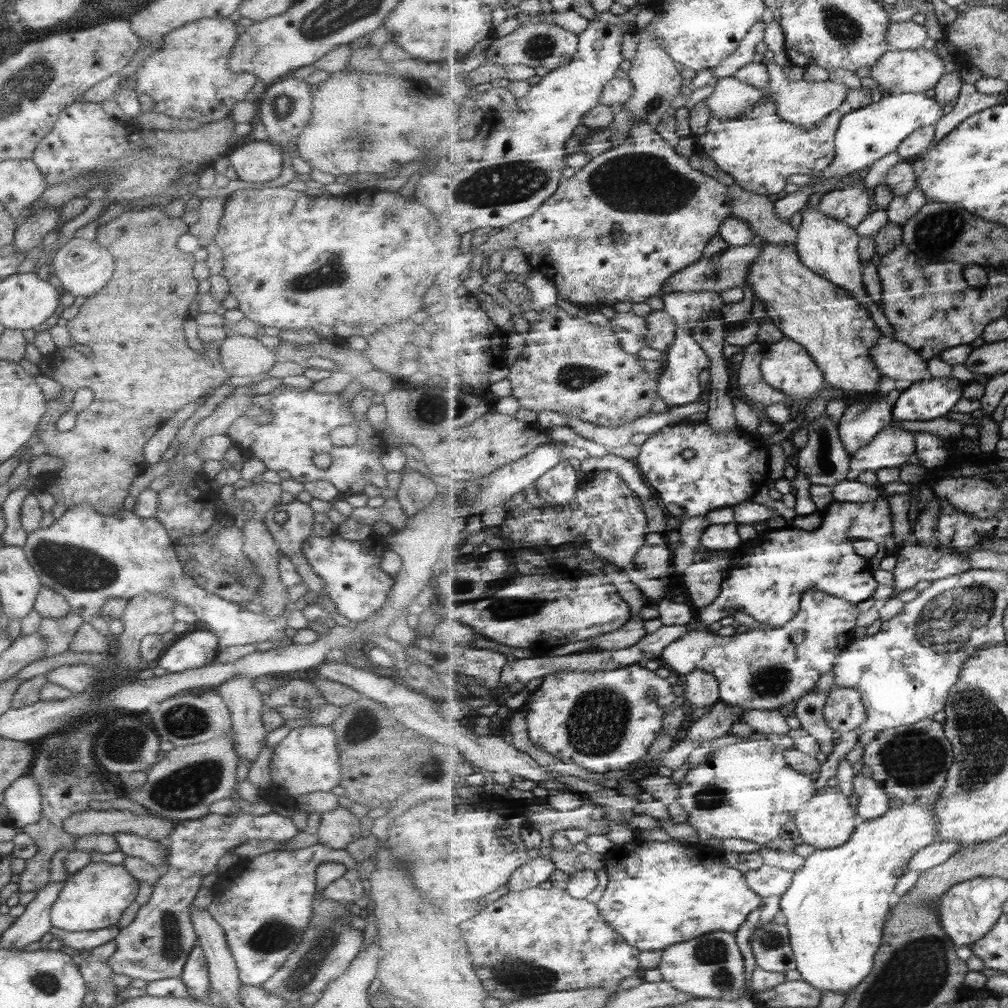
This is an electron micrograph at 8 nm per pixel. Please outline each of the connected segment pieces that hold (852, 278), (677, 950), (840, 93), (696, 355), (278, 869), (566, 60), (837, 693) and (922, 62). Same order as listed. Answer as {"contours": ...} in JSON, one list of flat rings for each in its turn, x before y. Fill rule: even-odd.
{"contours":[[[817,207,807,209,802,214,802,225,798,230,796,247,803,264,807,268,814,269,819,276,827,278,830,282,846,289,851,296,870,308,871,316,880,328,883,335,896,338,896,332,882,306,869,297,865,282,862,256,859,254,860,240,862,236,857,233,856,228,851,228,835,218,829,218,819,212]],[[715,931,693,940,664,948,659,970,665,981,697,999,737,1000,751,997,746,986,746,960,740,951,736,933]],[[774,61,767,62,767,65,770,72,770,83,767,88,763,88,764,96,767,95,777,105,779,116,783,116,789,123,811,128,835,112,843,103,850,101,852,91,838,80,807,82,807,80,800,79,791,81,787,79,786,67,775,65]],[[678,326,675,340,666,351,667,363,658,383,660,398,670,406,685,406,691,402,698,402,703,394,701,393,703,392,703,370,710,367,710,357,689,327]],[[313,844,296,850,275,850,241,860,219,875,212,889,212,900,204,908,223,929,227,948,233,957,241,984,259,987,295,950,302,930,311,920,311,903,315,895,343,905,364,896,363,880,356,871,357,864,344,850,323,844],[323,862,345,866,343,876,317,891,315,868]],[[539,14,531,17,527,22,514,30,506,37,496,39,486,50,486,62,494,62,498,65,513,66,523,65,539,68,553,69,561,68,569,64,574,56,578,54,579,35,558,25,550,14]],[[834,687,825,702,823,716,834,730,835,738,851,734,868,719,862,693,852,687]],[[921,47,914,51,887,51,879,62,871,67,870,76,879,84,884,94,899,95,930,91,940,83,945,74,945,60,937,55,937,51]]]}

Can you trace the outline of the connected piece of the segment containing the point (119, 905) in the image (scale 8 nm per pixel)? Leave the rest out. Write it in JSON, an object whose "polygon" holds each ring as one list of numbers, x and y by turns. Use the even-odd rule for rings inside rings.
{"polygon":[[89,861,75,873,67,875,62,882,50,908,50,925,69,932,109,928,117,924,129,903,133,902,138,891,138,883,121,864]]}

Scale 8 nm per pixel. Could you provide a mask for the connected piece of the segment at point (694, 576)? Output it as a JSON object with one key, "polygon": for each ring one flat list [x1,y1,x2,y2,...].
{"polygon":[[695,561,683,574,685,586,696,610,709,606,721,594,725,576,713,561]]}

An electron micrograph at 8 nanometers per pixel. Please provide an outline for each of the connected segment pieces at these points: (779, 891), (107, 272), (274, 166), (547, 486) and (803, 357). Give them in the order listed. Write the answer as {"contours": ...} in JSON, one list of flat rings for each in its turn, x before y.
{"contours":[[[763,865,759,870,746,872,749,886,760,894,767,896,784,895,792,885,795,873,774,866]],[[73,237,57,251,54,251,51,257,53,259,50,270,55,273,64,293,74,298,80,296,87,299,101,291,111,278,114,269,114,258,110,252,91,239]],[[252,141,237,148,232,147,225,156,237,175,237,180,250,183,263,183,272,181,279,176,282,169,281,155,280,150,277,150,276,146,272,146,272,144,262,141]],[[562,461,536,480,538,498,553,504,569,504,578,498,579,474,568,461]],[[785,337,783,340,768,346,760,363,762,375,768,384,783,391,788,396,785,405,789,409,791,409,792,403,798,403,803,410,803,406,810,399,809,396,825,390,826,377,822,368,818,367,817,361,802,344,796,343,790,338]]]}

